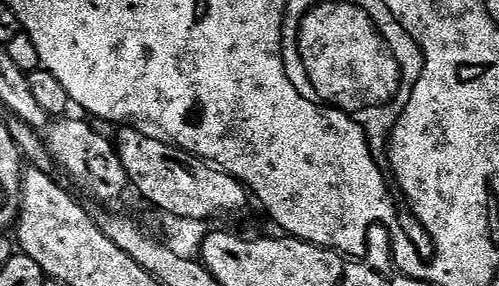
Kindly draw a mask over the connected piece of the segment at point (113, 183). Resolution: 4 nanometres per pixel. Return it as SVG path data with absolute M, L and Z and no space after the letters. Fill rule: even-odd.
M65 116L53 121L47 131L46 141L55 165L61 166L86 193L93 194L97 203L112 204L108 202L122 197L127 190L130 190L126 168L122 168L122 160L115 145L109 139L98 136L91 121L79 122L72 117Z

